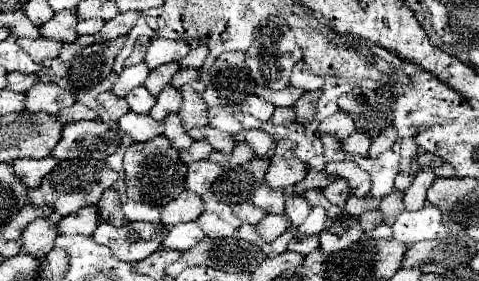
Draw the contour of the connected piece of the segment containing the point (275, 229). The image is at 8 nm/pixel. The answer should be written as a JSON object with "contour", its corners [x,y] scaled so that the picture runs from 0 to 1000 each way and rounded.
{"contour":[[[562,758],[553,765],[541,794],[537,794],[537,829],[553,851],[553,858],[574,858],[582,836],[591,836],[599,815],[608,808],[599,765],[574,765],[574,758]]]}

